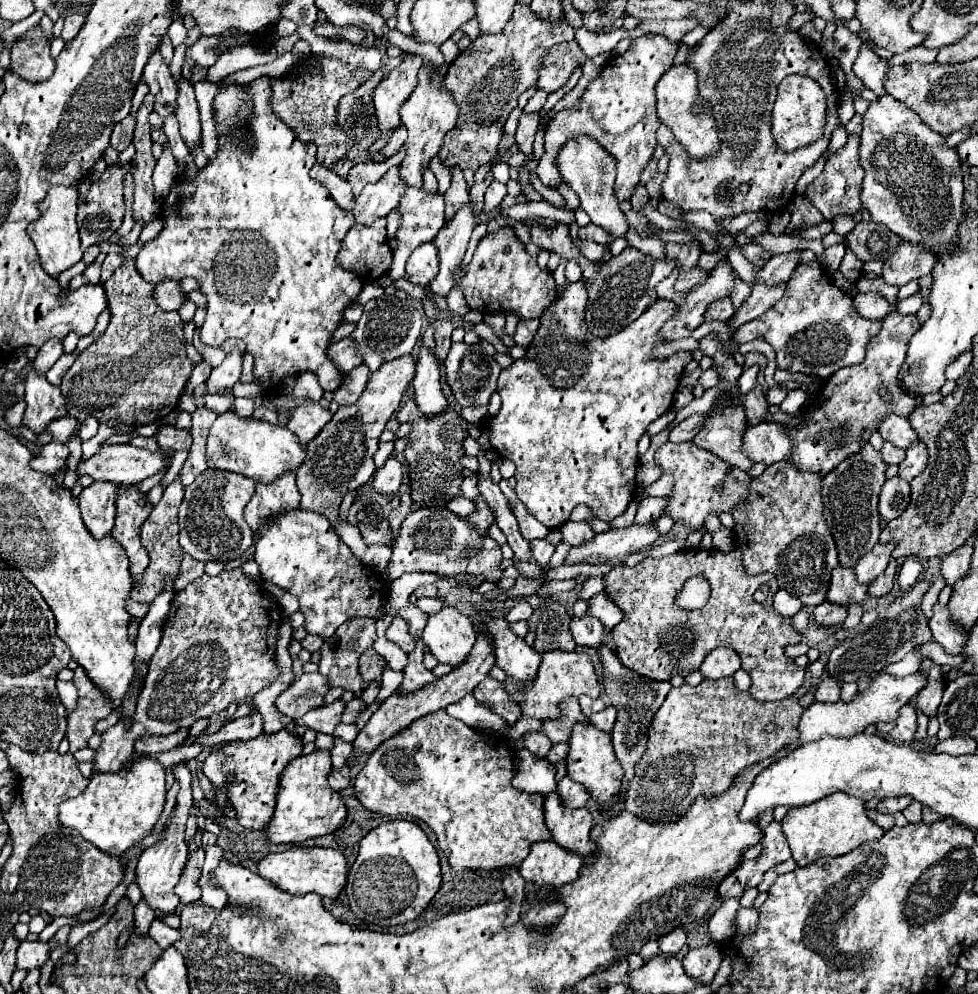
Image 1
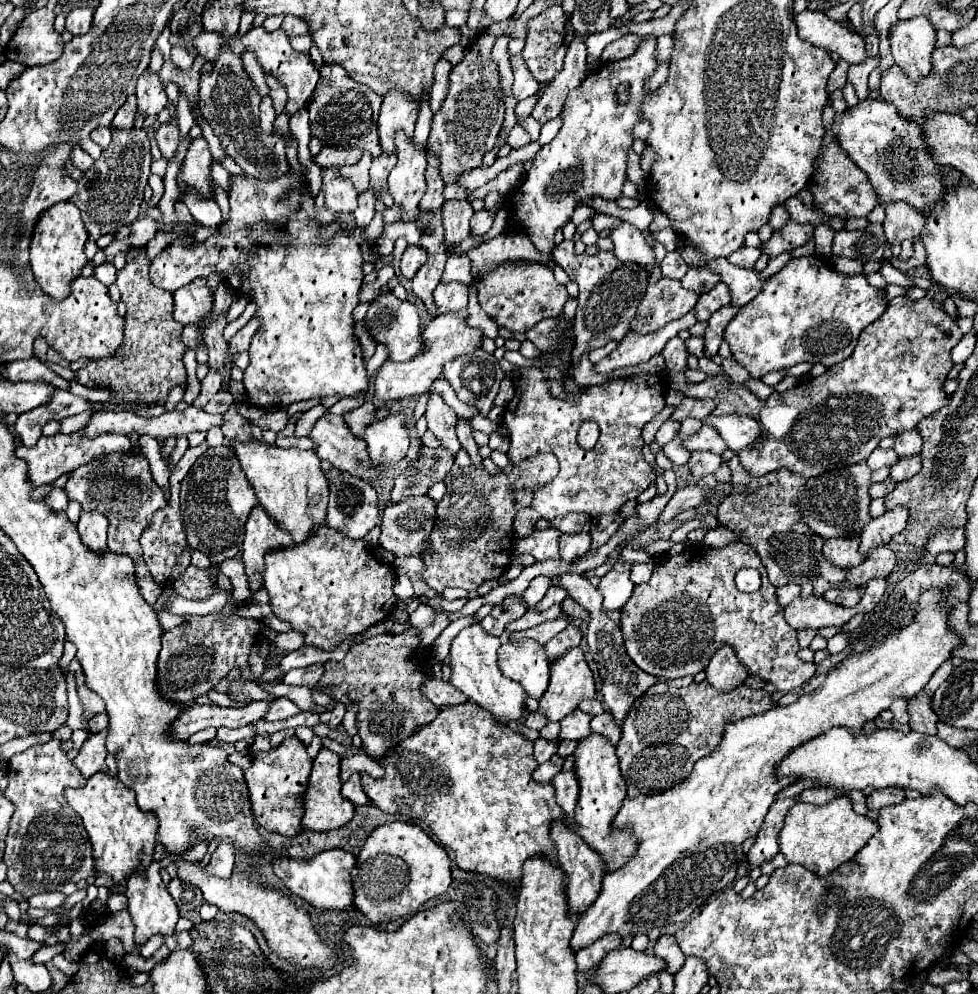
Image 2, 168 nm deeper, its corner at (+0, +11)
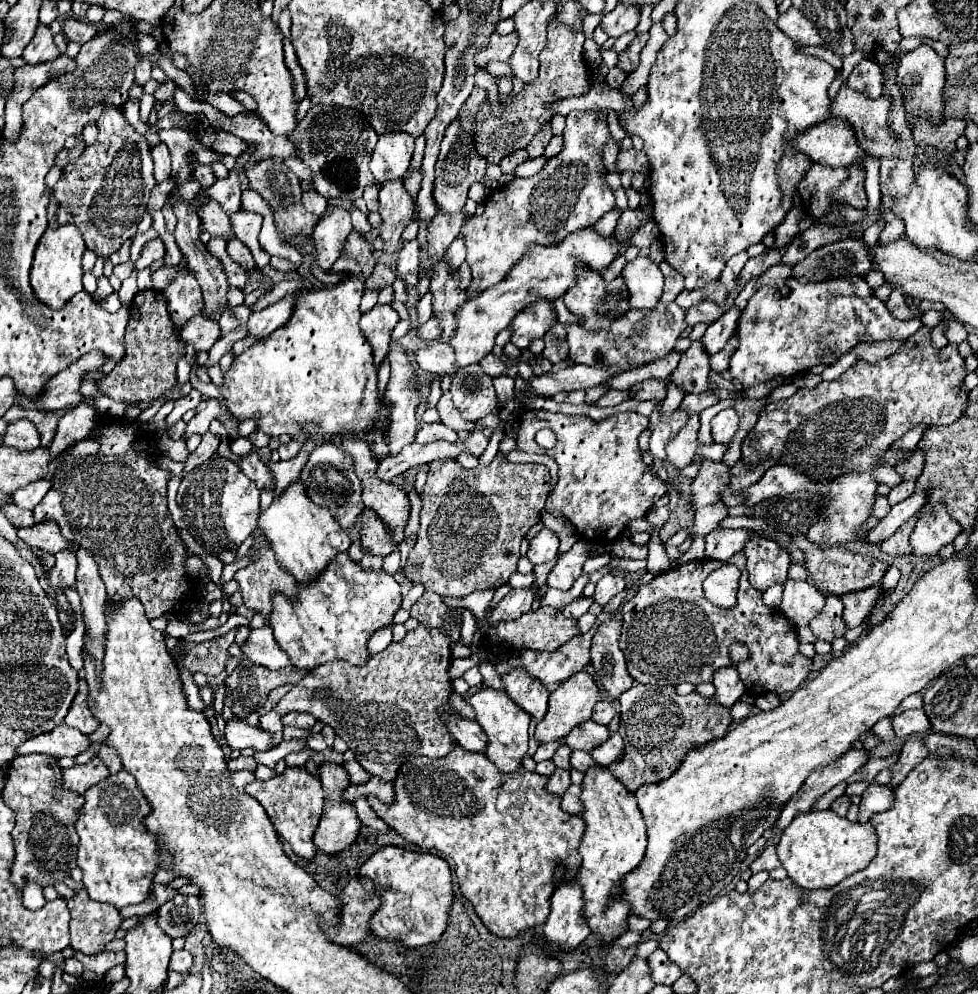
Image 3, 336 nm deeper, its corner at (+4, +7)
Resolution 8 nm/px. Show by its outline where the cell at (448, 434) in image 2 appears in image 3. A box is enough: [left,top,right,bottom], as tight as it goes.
[405,453,551,597]

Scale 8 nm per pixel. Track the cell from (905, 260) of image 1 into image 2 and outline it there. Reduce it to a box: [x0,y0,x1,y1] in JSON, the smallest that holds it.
[885,201,925,245]

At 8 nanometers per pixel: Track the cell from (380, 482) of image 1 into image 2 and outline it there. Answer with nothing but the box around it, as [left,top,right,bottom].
[363,415,409,467]

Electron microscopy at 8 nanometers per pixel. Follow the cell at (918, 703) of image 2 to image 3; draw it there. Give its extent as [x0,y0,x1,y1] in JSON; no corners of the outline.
[893,735,929,787]

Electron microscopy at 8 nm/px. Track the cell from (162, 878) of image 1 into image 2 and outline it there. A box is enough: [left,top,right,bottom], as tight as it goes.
[127,861,179,945]

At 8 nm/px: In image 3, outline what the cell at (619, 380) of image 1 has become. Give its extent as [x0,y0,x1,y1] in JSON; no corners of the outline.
[517,409,667,541]

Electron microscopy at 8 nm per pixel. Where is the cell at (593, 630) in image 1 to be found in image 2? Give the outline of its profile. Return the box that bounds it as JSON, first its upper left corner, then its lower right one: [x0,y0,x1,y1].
[561,597,589,619]

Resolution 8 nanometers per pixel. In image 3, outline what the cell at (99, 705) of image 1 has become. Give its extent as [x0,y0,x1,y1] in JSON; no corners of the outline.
[65,679,99,735]

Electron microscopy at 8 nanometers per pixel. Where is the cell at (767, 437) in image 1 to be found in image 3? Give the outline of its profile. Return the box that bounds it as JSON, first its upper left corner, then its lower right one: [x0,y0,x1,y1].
[711,409,739,445]

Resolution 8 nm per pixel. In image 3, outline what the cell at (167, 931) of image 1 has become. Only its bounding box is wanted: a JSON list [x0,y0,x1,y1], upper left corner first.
[169,949,193,973]

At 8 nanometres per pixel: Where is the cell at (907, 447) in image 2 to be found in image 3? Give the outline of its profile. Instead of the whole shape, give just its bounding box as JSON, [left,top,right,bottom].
[895,449,923,479]

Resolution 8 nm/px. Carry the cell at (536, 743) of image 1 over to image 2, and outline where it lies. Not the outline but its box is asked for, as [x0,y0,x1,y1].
[535,739,557,763]

